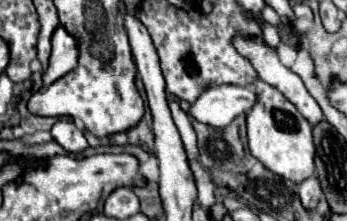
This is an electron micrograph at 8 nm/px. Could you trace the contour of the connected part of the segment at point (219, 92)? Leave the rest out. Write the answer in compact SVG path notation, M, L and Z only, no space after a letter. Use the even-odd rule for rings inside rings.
M222 84L204 90L202 96L192 104L190 116L214 128L224 128L236 116L248 112L254 104L256 104L256 92L252 86Z

